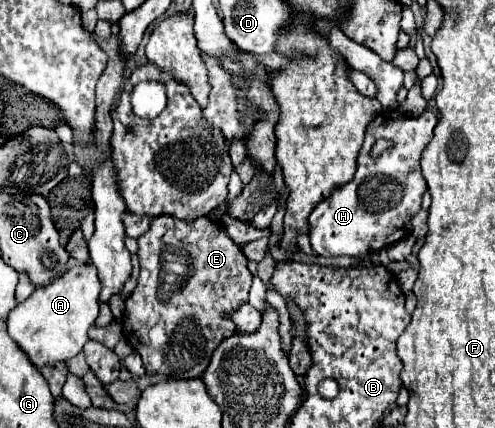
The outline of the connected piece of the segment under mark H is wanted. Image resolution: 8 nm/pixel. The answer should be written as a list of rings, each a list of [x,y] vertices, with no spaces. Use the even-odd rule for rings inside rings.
[[[383,110],[373,122],[369,122],[365,130],[365,142],[357,156],[357,172],[351,178],[351,182],[335,188],[323,202],[319,202],[313,212],[309,214],[309,240],[311,248],[319,256],[359,256],[359,254],[371,254],[381,248],[387,248],[401,238],[411,234],[411,216],[419,212],[421,208],[421,196],[427,190],[425,178],[421,176],[421,154],[425,146],[431,142],[433,128],[437,124],[437,114],[425,110],[419,116],[405,116],[399,110]],[[379,138],[393,140],[397,146],[391,150],[383,150],[377,158],[371,156],[373,144]]]

